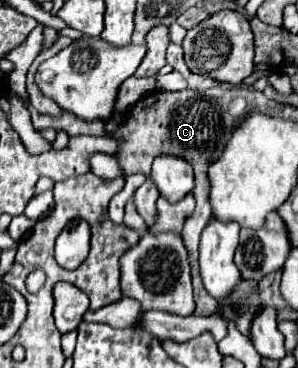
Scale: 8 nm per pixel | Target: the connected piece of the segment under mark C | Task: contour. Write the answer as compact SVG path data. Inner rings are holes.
M187 87L187 89L181 89L181 91L153 91L153 93L149 93L147 97L143 97L143 99L137 101L137 105L127 113L125 121L117 127L115 133L107 133L107 131L105 131L105 121L103 121L103 119L83 121L81 117L77 117L75 113L69 113L69 111L63 111L61 117L49 117L49 115L41 115L41 113L37 113L33 107L29 107L29 111L31 111L31 121L33 121L33 127L35 127L37 131L47 129L47 127L53 127L53 129L65 129L71 137L73 137L73 135L113 137L113 139L119 143L119 151L117 151L113 157L117 159L117 163L119 163L119 167L123 169L123 175L125 175L125 177L127 177L127 175L133 175L133 173L139 173L139 171L141 171L145 177L149 177L149 175L151 175L151 163L153 163L153 159L155 159L157 155L161 155L161 153L179 155L179 157L187 159L187 161L193 165L193 169L195 169L195 189L193 189L193 193L195 193L195 199L197 199L197 209L195 209L195 213L191 215L191 219L187 221L187 225L185 225L185 229L183 229L183 243L185 243L185 247L187 247L187 251L189 251L189 261L191 261L193 295L195 295L195 305L197 305L193 315L197 315L197 317L209 317L209 315L221 311L221 305L203 289L203 283L201 283L201 277L199 277L197 257L199 257L199 235L201 235L203 227L209 223L209 219L211 219L211 215L213 215L211 205L209 205L207 169L209 169L209 165L223 153L225 141L229 141L229 137L225 139L225 133L227 133L227 135L233 133L233 129L237 127L237 121L241 121L241 119L235 119L235 117L229 113L229 109L227 109L229 101L235 99L237 95L239 95L239 91L225 89L225 87L211 87L211 89L207 89L207 91L197 91L197 89L189 89L189 87Z

